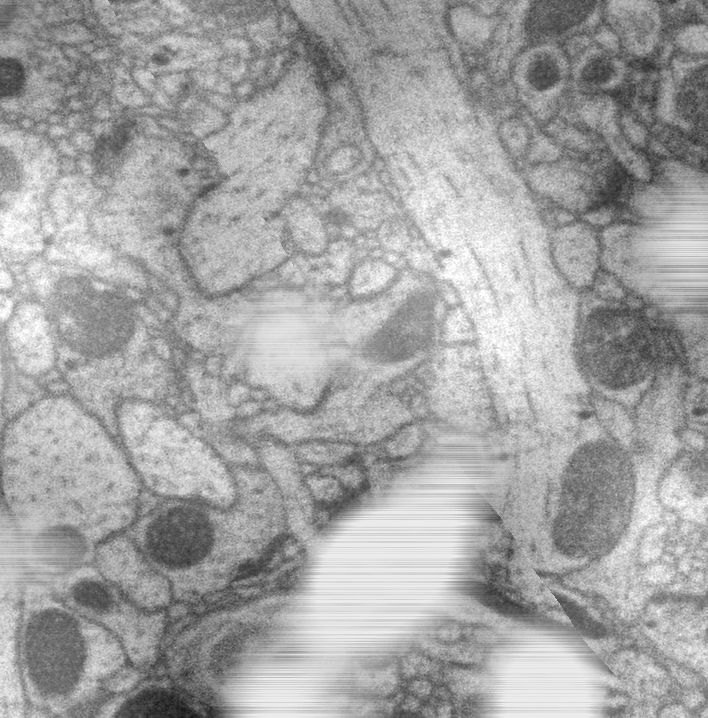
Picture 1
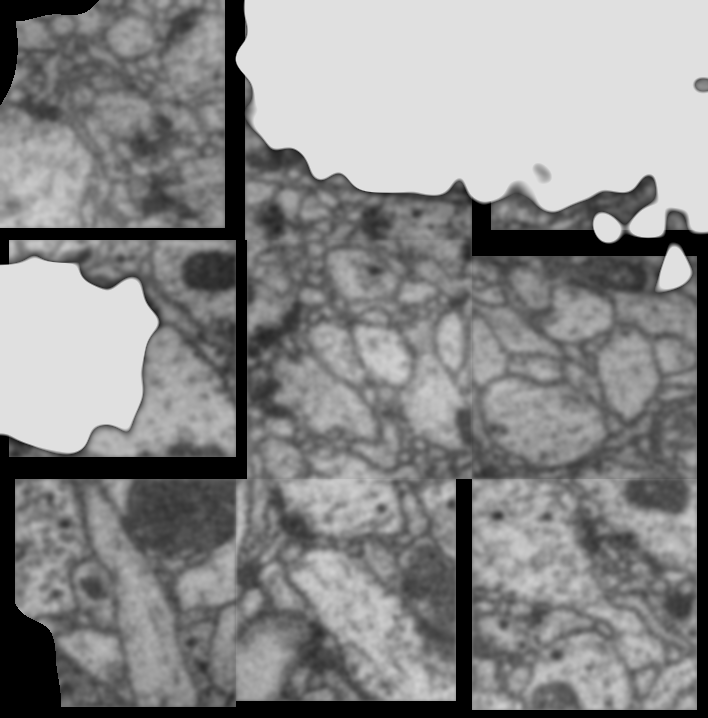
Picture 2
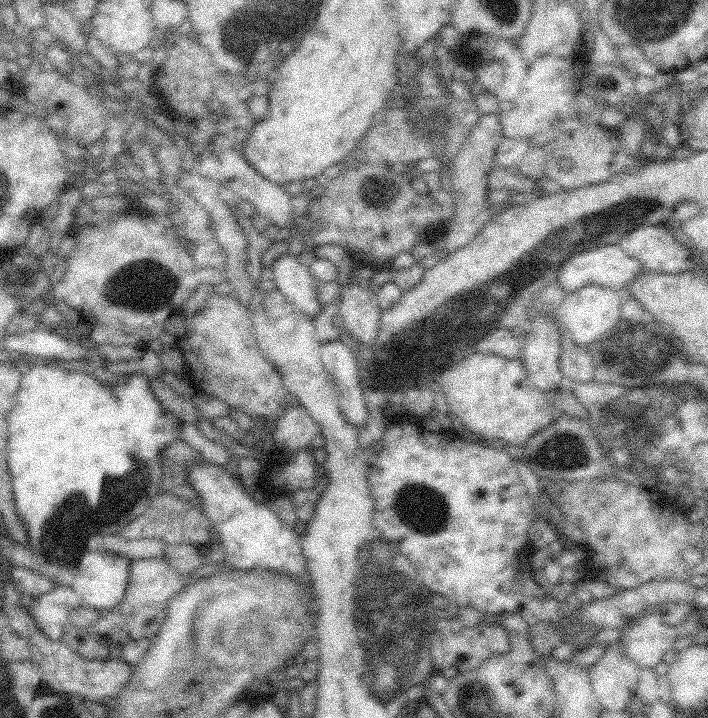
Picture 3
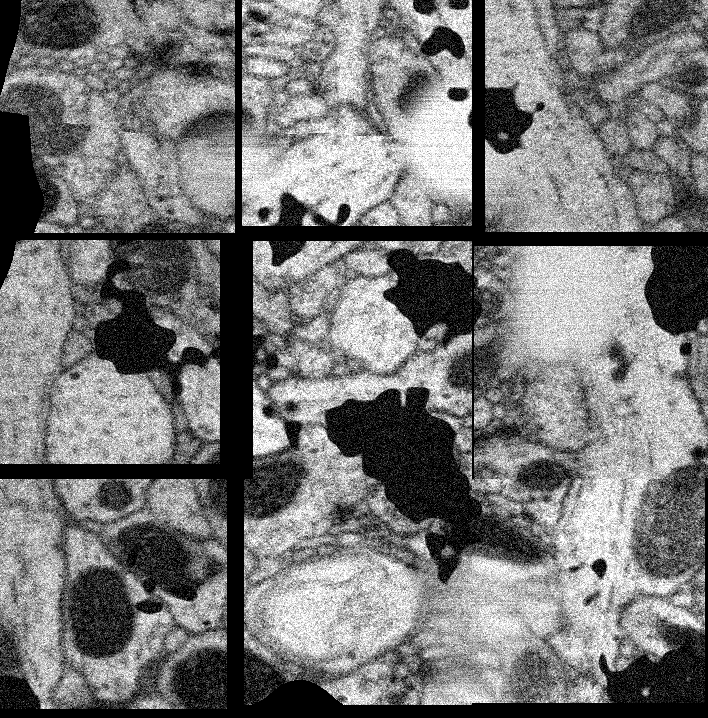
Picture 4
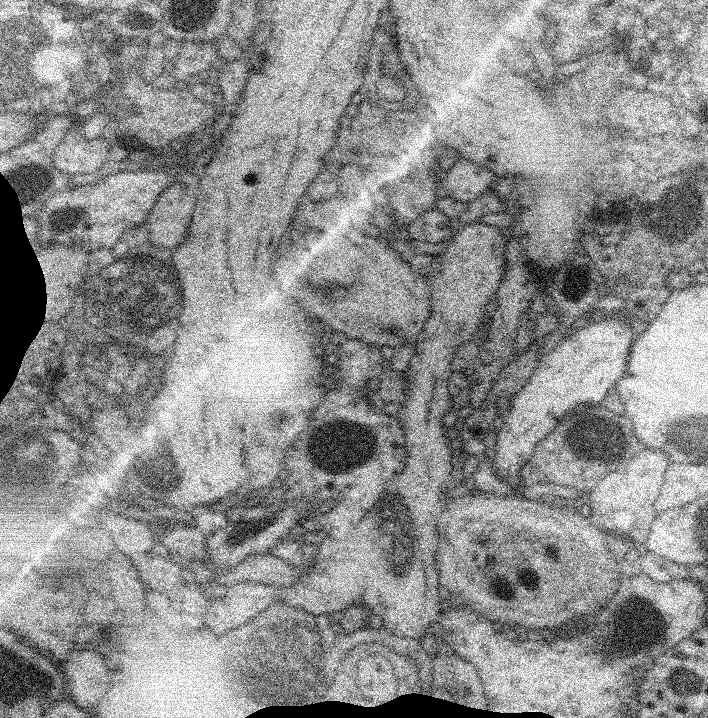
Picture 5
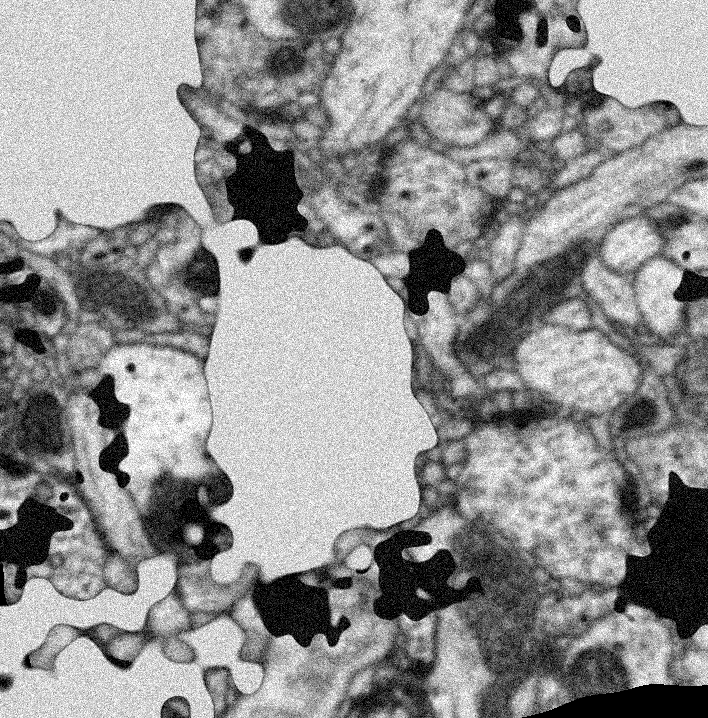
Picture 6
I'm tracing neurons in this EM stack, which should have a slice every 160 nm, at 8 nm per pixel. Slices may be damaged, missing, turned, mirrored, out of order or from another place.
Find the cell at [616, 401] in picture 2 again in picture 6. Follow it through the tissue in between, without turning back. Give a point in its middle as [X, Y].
[662, 287]

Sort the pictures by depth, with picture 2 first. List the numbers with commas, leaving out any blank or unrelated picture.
2, 6, 3, 5, 1, 4

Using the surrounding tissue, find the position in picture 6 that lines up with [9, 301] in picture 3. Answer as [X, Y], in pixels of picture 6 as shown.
[84, 295]

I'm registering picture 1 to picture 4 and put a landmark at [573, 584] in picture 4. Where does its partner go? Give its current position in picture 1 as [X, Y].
[517, 618]

